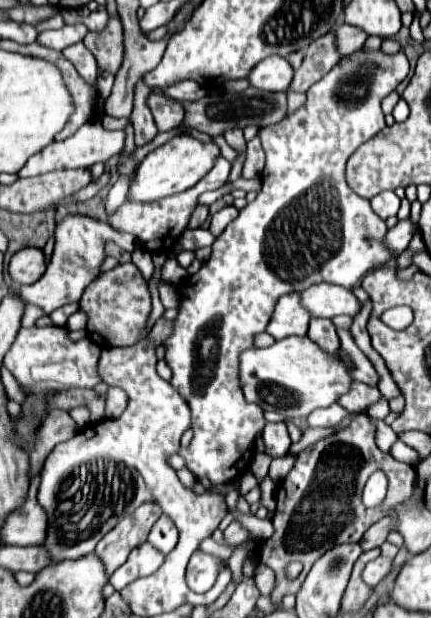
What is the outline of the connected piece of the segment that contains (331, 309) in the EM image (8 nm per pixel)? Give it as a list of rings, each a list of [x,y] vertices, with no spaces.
[[[316,283],[300,293],[300,303],[308,309],[310,317],[332,319],[336,315],[354,317],[360,311],[360,303],[352,291],[332,285],[332,283]]]

